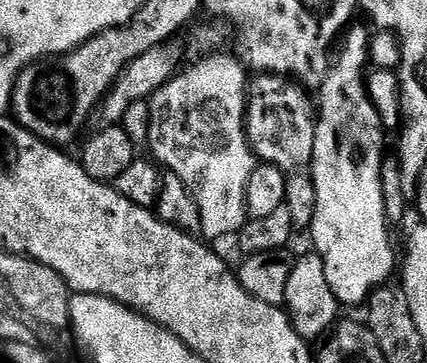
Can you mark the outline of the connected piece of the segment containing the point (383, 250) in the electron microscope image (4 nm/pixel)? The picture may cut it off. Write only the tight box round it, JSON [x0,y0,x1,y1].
[310,27,396,306]

